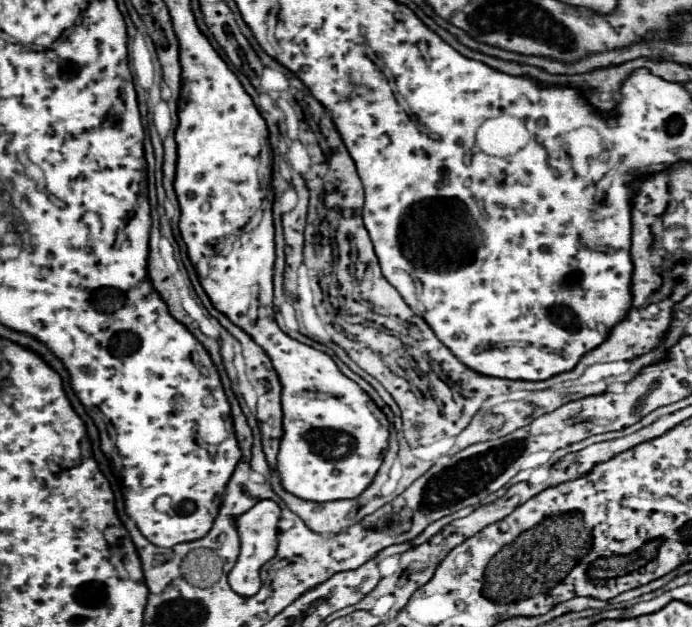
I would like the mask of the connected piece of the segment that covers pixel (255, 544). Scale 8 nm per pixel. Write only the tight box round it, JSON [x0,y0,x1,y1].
[229,499,281,597]

